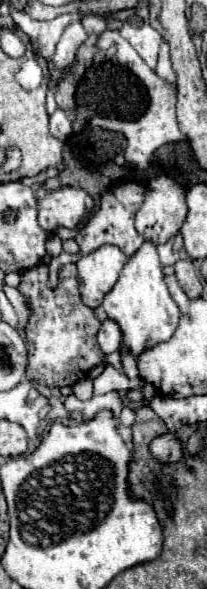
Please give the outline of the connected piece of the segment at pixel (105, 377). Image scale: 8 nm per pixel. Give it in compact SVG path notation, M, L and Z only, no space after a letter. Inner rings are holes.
M105 364L103 374L93 380L95 394L107 394L113 390L141 390L143 388L141 384L143 384L141 378L131 380L123 372L119 372L117 368L113 368L111 364Z

